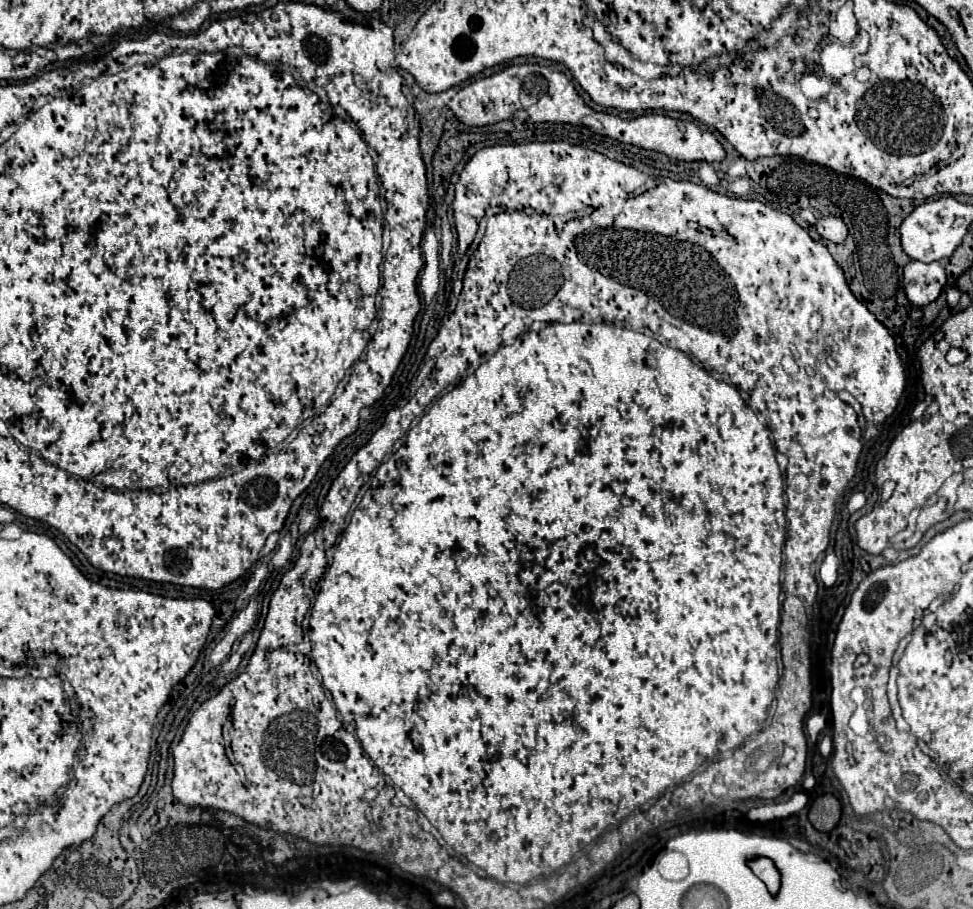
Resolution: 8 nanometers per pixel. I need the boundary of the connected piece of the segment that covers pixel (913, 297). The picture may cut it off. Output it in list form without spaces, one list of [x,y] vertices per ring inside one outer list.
[[[909,261],[904,267],[902,282],[910,303],[922,307],[939,297],[947,277],[943,265],[937,261],[929,265],[921,261]]]

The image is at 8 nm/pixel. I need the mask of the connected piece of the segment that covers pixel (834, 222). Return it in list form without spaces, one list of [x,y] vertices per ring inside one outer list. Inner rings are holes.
[[[825,217],[817,221],[817,233],[833,243],[843,243],[847,237],[847,225],[841,217]]]

